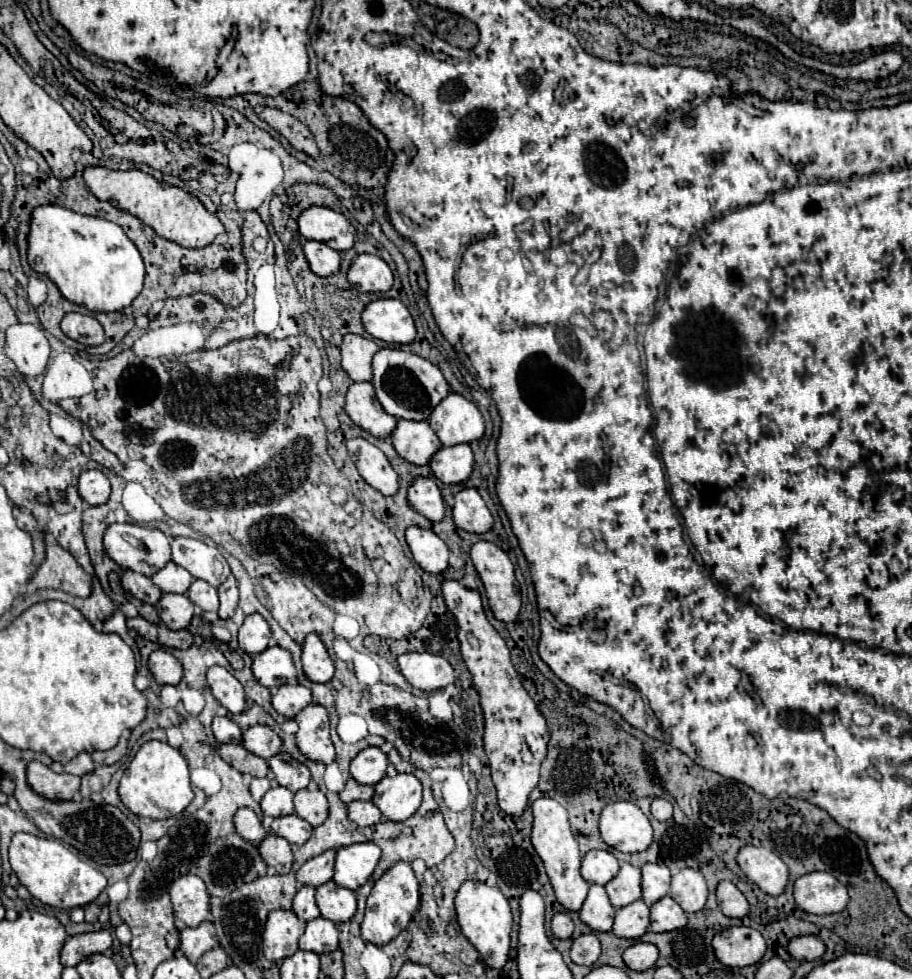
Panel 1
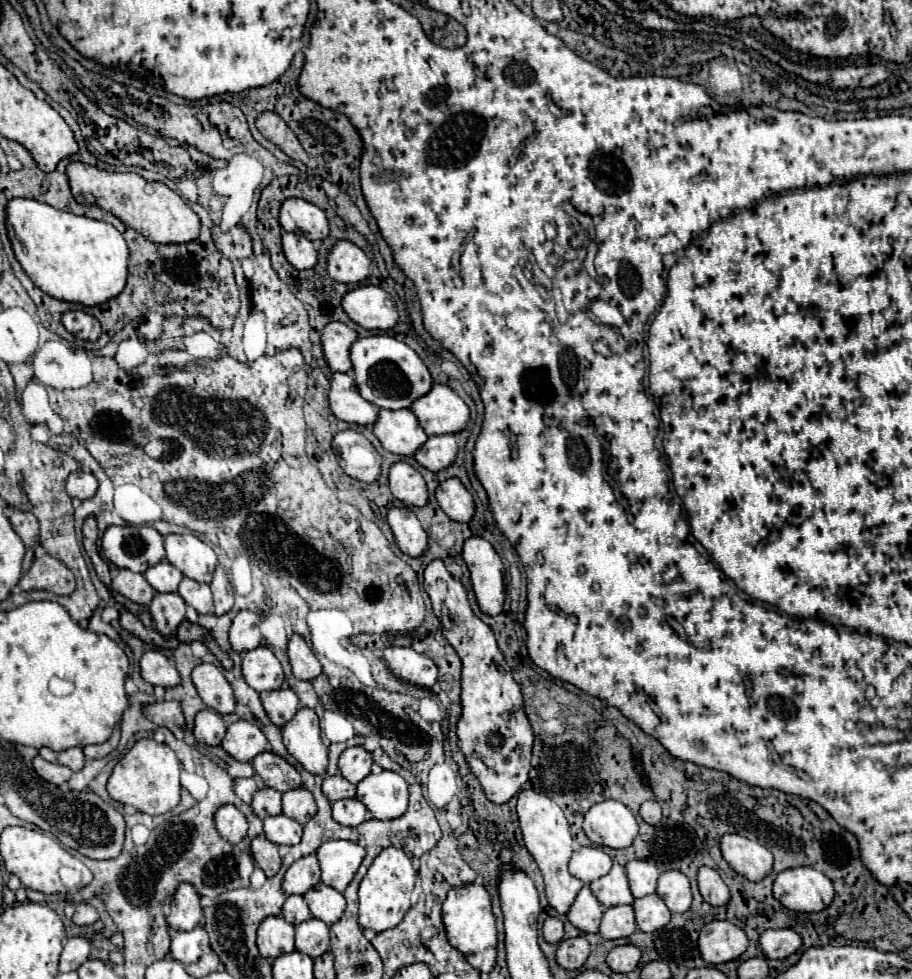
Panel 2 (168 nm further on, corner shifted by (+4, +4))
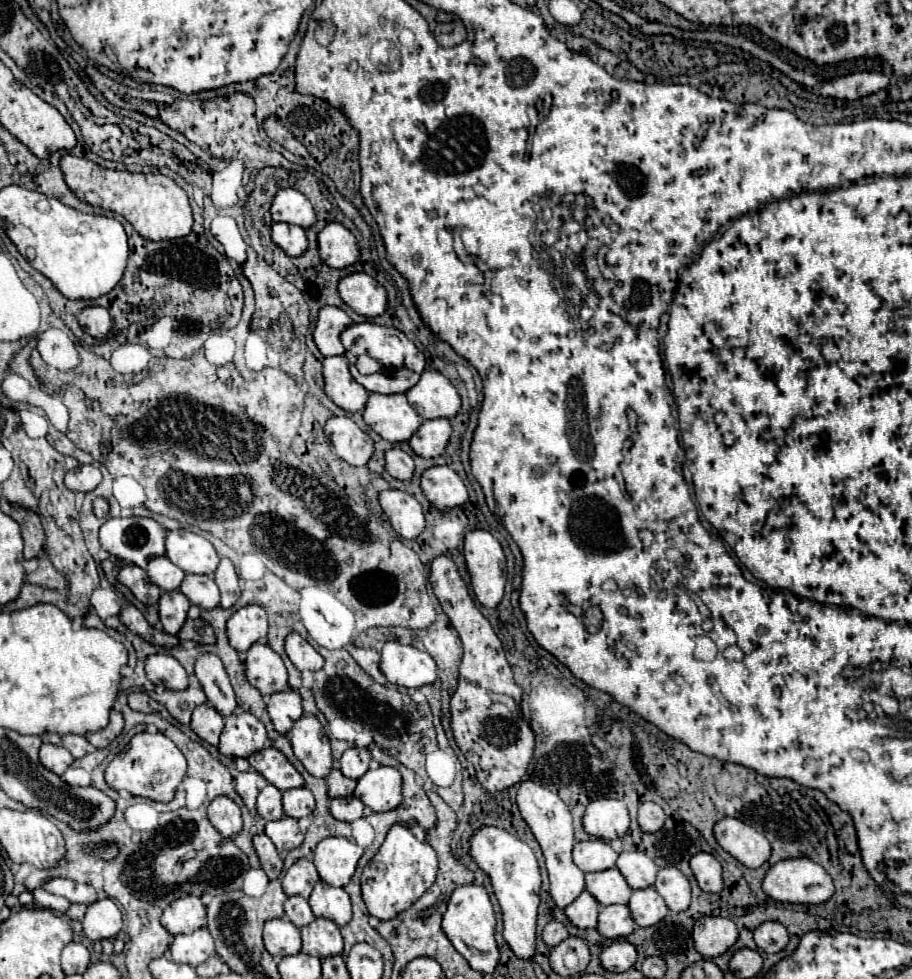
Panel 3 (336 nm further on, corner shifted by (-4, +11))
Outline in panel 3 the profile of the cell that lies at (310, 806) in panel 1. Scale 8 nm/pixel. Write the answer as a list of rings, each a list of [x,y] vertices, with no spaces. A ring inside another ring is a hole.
[[[291,788],[283,792],[283,810],[285,816],[303,818],[315,810],[315,798],[307,788]]]

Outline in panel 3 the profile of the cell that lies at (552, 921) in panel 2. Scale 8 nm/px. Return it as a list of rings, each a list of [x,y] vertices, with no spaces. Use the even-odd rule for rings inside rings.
[[[549,922],[549,924],[543,928],[543,934],[541,934],[541,938],[543,938],[543,942],[545,942],[547,948],[557,946],[557,944],[563,942],[567,936],[569,936],[569,934],[567,934],[567,930],[565,930],[565,926],[563,926],[561,922]]]

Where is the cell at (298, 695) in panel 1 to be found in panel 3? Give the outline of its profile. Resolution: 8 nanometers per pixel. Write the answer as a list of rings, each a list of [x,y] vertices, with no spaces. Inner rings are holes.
[[[283,690],[279,694],[267,696],[267,710],[273,728],[279,734],[287,734],[293,728],[293,724],[303,716],[301,698],[293,690]]]

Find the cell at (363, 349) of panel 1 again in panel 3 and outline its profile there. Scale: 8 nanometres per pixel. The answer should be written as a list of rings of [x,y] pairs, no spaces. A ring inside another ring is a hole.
[[[323,306],[319,310],[315,328],[313,328],[313,340],[315,346],[323,356],[341,356],[343,344],[339,342],[339,334],[351,324],[351,318],[335,306]]]

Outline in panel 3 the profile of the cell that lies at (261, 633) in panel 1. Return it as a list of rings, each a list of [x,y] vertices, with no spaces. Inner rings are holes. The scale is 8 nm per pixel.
[[[243,606],[227,620],[227,638],[237,652],[267,638],[267,614],[261,606]]]

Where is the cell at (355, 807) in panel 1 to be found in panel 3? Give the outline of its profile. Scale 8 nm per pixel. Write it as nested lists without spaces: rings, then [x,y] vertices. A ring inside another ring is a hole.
[[[355,796],[329,800],[329,812],[333,814],[333,818],[337,818],[341,822],[353,822],[353,820],[361,818],[363,808],[365,808],[363,802],[359,802],[359,798],[355,798]]]

